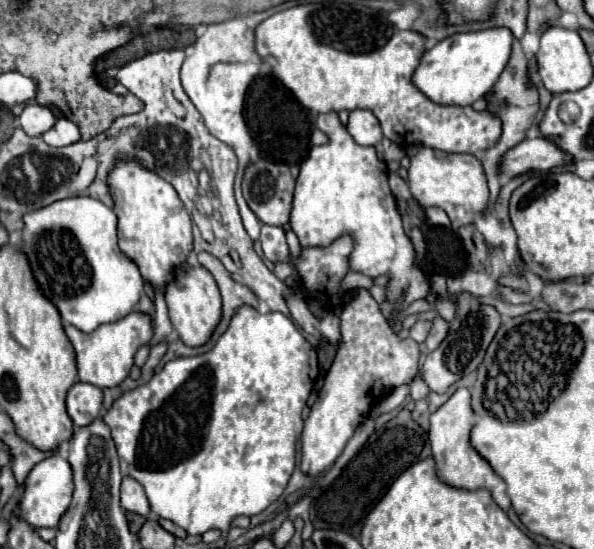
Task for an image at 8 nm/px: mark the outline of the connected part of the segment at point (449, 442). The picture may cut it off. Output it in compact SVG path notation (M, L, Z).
M458 388L448 402L444 402L436 412L430 414L430 430L428 430L428 440L432 448L432 458L436 462L436 474L438 478L454 488L460 490L480 490L486 488L494 502L506 512L510 508L510 498L506 484L500 476L494 474L490 464L478 456L478 452L470 446L470 428L476 422L476 414L470 408L470 392L466 388Z

